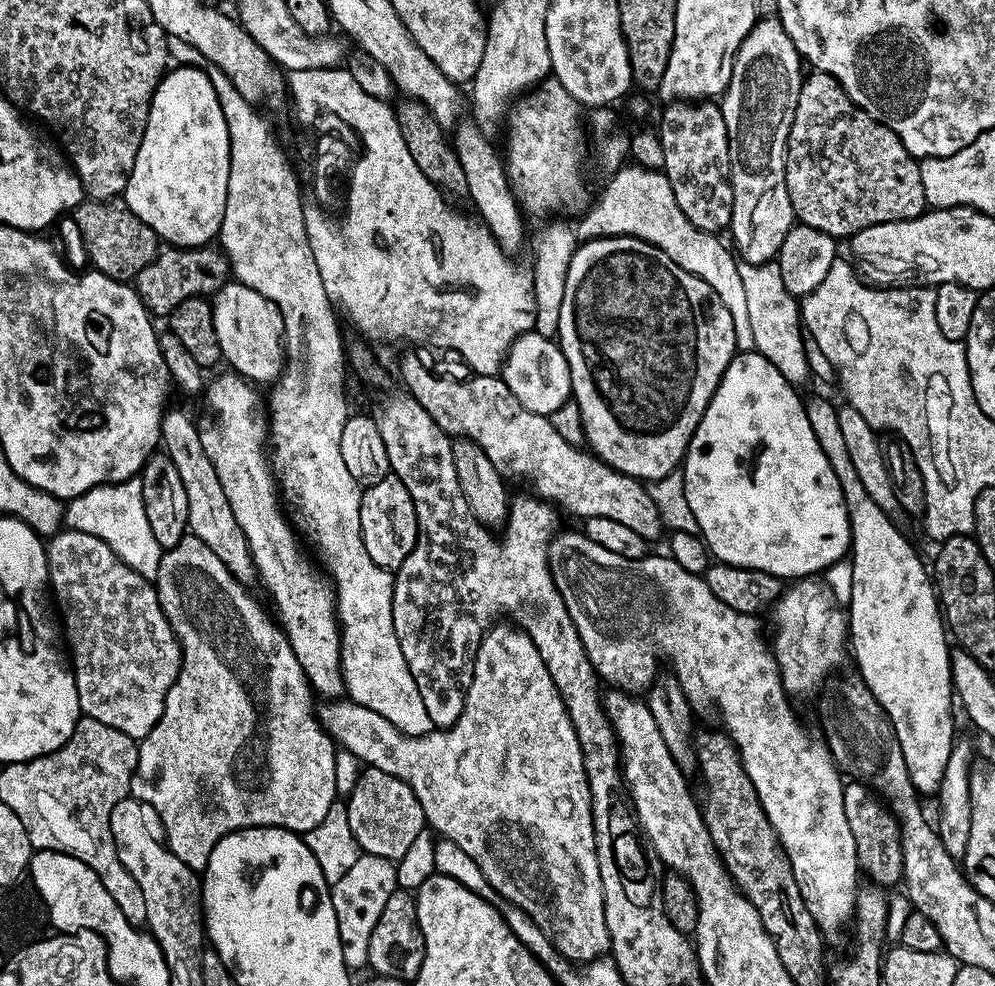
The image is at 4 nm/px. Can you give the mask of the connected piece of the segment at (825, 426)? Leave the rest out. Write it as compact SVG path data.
M816 396L812 401L809 399L805 403L804 409L810 418L814 438L818 438L818 446L822 446L822 454L826 454L826 462L830 462L842 486L852 531L850 561L853 566L853 594L847 604L846 615L850 652L851 655L852 652L856 655L855 671L874 694L874 698L894 726L898 746L902 746L902 758L906 758L910 782L916 787L917 793L939 793L942 774L946 774L946 762L950 762L950 750L954 743L954 735L952 736L954 689L952 658L950 647L948 648L950 636L946 631L933 577L929 569L928 572L924 569L915 546L900 533L899 526L892 521L895 519L884 512L882 506L874 502L874 498L866 494L866 486L862 486L862 478L858 478L858 470L854 470L854 462L850 462L850 453L846 450L842 430L838 430L837 405Z

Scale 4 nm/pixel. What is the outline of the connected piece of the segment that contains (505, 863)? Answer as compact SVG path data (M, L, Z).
M508 622L497 623L485 632L480 648L476 652L472 681L464 699L462 714L458 722L454 722L449 728L433 730L421 736L407 736L402 730L398 730L398 726L394 726L394 722L382 718L382 714L377 714L366 706L355 704L353 700L344 698L339 702L321 704L324 705L321 708L319 705L318 708L320 727L332 737L333 741L343 746L350 754L354 754L361 765L377 768L386 774L394 774L394 778L406 782L406 786L414 790L414 798L418 798L422 806L427 827L443 839L454 842L454 846L462 846L462 850L466 850L466 854L474 858L486 882L490 882L490 886L494 886L494 890L502 894L509 905L512 903L514 907L521 908L532 919L529 920L531 927L542 930L545 938L556 947L556 951L565 960L569 962L599 960L609 951L606 910L602 898L602 878L598 874L598 854L596 853L598 824L593 820L592 795L584 769L584 751L580 749L578 734L570 722L564 700L554 686L554 678L550 678L550 670L546 662L542 662L542 654L538 654L538 646L530 642L526 633Z

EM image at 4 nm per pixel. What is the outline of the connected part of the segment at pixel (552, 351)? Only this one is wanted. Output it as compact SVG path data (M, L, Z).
M536 331L523 332L509 346L508 353L504 356L502 379L510 394L514 394L514 398L518 398L526 410L539 416L551 417L558 406L569 403L572 395L572 379L564 351L555 339L543 337Z

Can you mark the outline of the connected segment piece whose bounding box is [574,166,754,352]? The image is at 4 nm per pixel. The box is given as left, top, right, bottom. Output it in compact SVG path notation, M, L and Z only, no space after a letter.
M624 166L607 179L608 185L601 190L596 205L574 224L577 241L601 240L603 236L633 236L654 245L670 258L670 262L678 262L682 270L702 278L702 282L722 298L734 322L737 349L753 351L754 333L750 327L750 314L746 311L746 289L742 286L740 264L733 249L727 243L724 245L719 235L698 230L690 218L682 214L682 206L678 206L678 198L674 198L674 190L663 171Z

